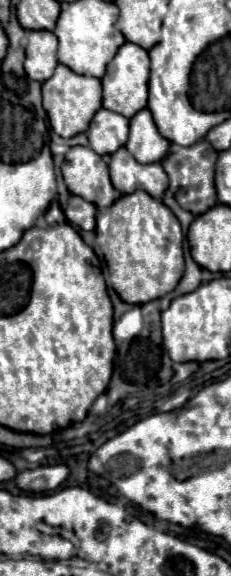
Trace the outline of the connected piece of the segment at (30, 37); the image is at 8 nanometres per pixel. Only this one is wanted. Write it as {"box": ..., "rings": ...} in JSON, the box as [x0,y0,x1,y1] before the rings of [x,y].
{"box":[25,30,57,82],"rings":[[[29,30],[25,42],[25,72],[31,80],[45,82],[57,66],[57,38],[47,30]]]}

